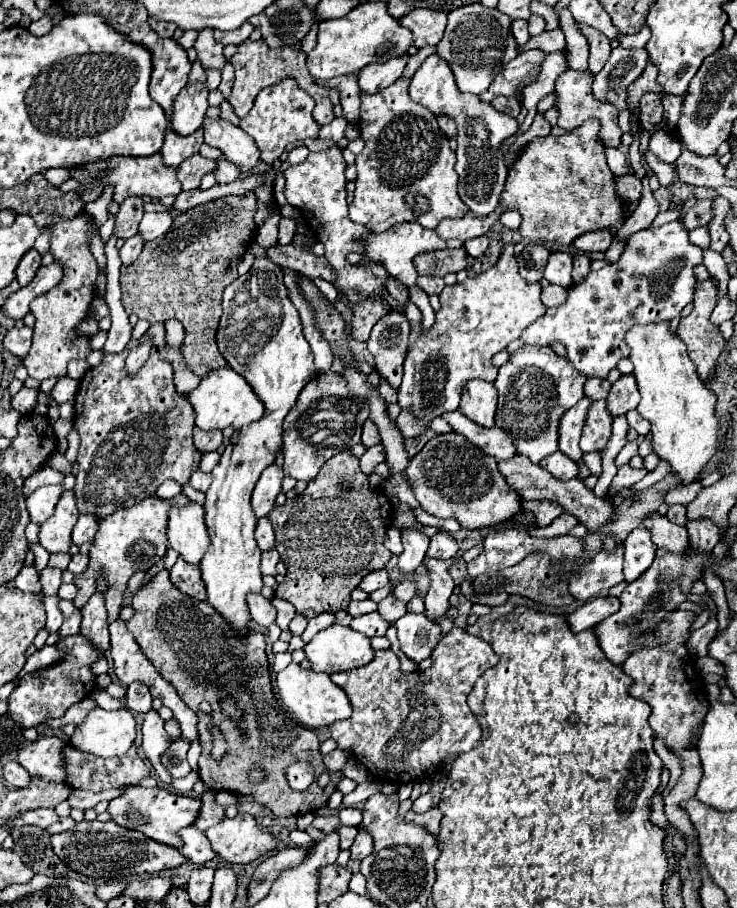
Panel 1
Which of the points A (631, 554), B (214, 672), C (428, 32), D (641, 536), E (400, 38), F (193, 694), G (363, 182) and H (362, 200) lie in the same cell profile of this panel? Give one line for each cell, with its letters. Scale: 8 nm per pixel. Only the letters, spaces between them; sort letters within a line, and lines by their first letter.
A D
B F
C
E
G H

